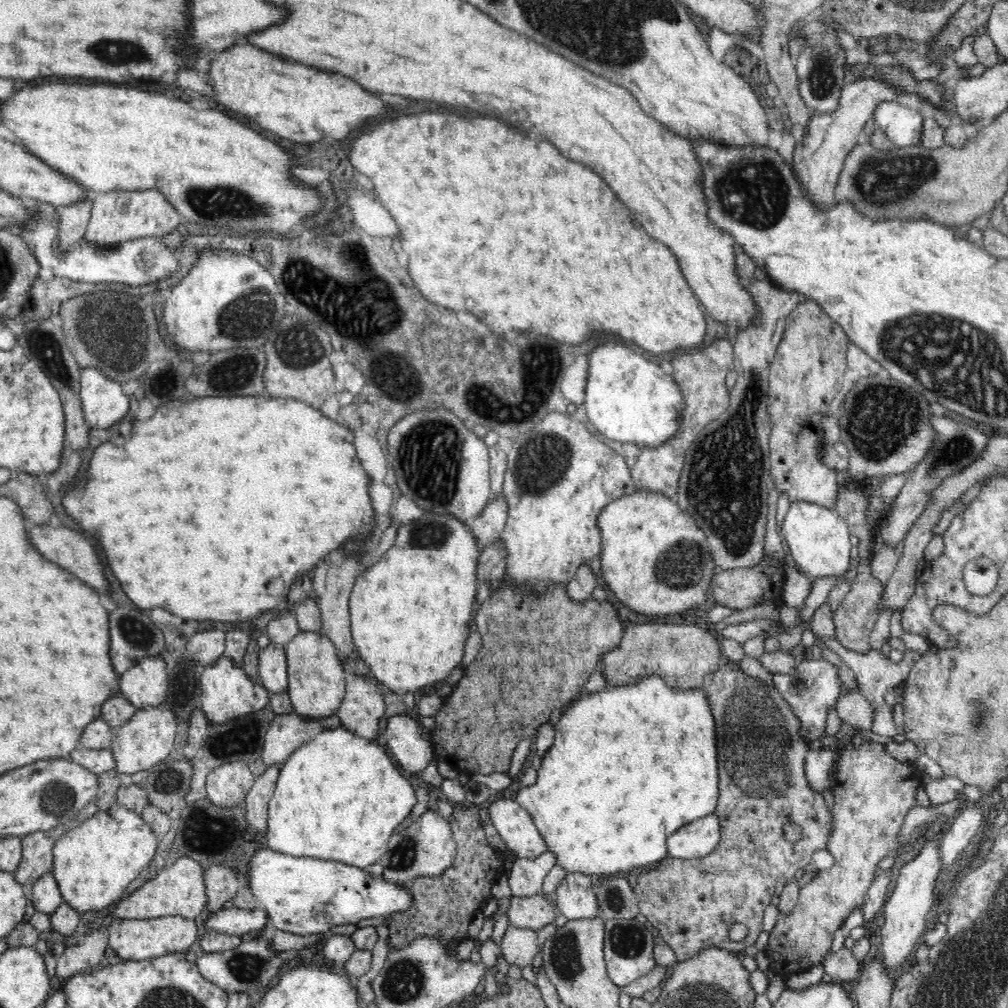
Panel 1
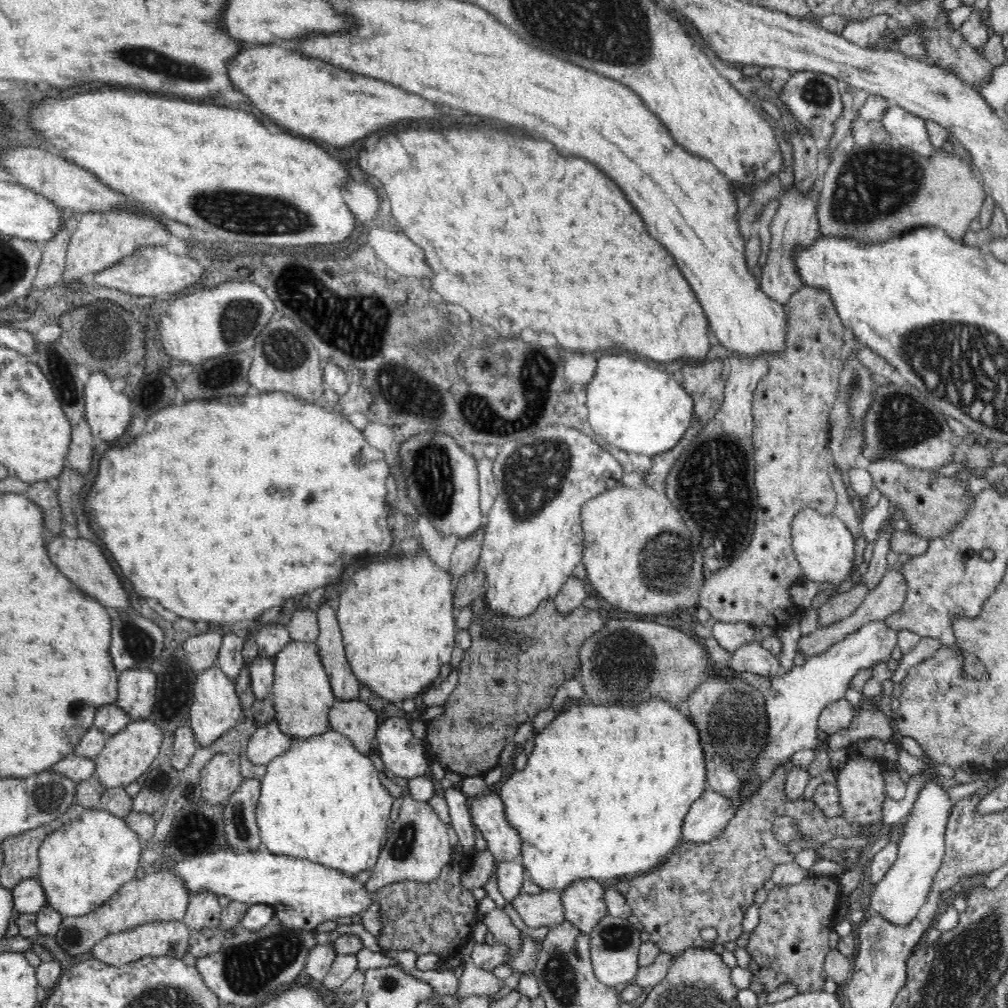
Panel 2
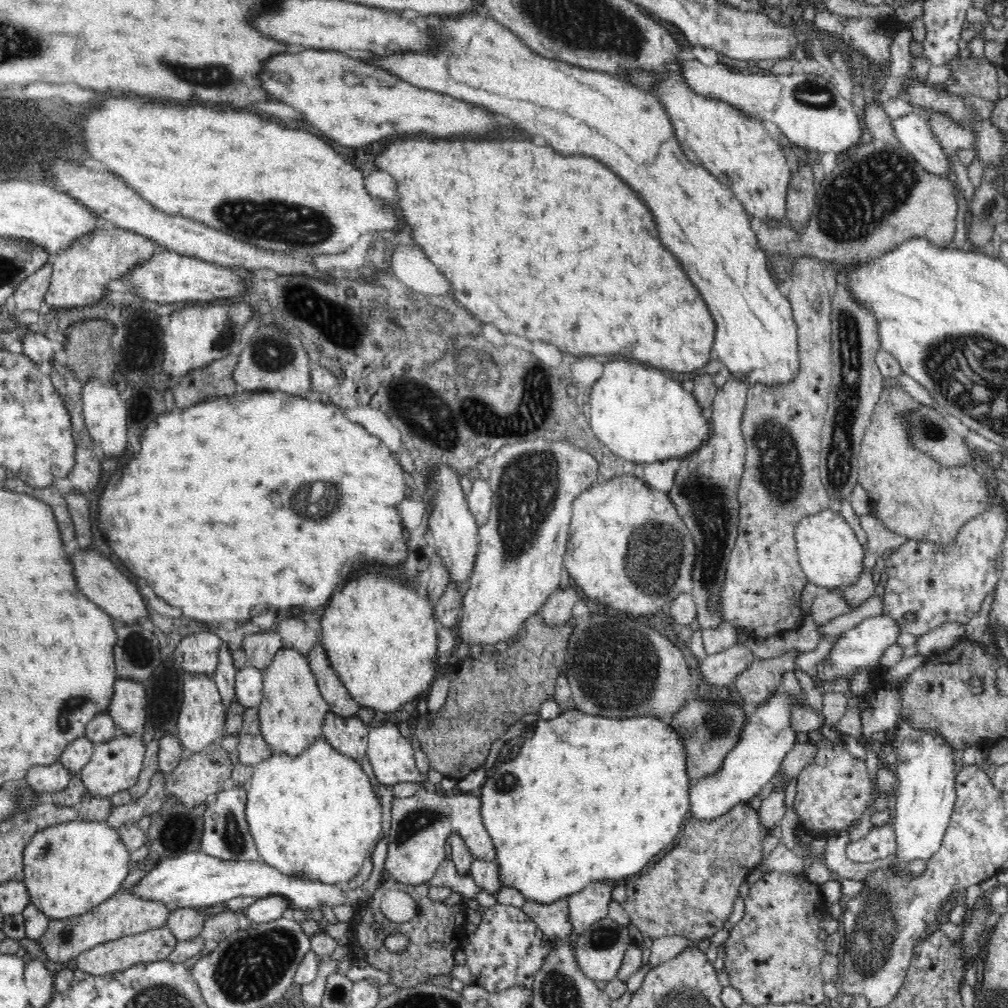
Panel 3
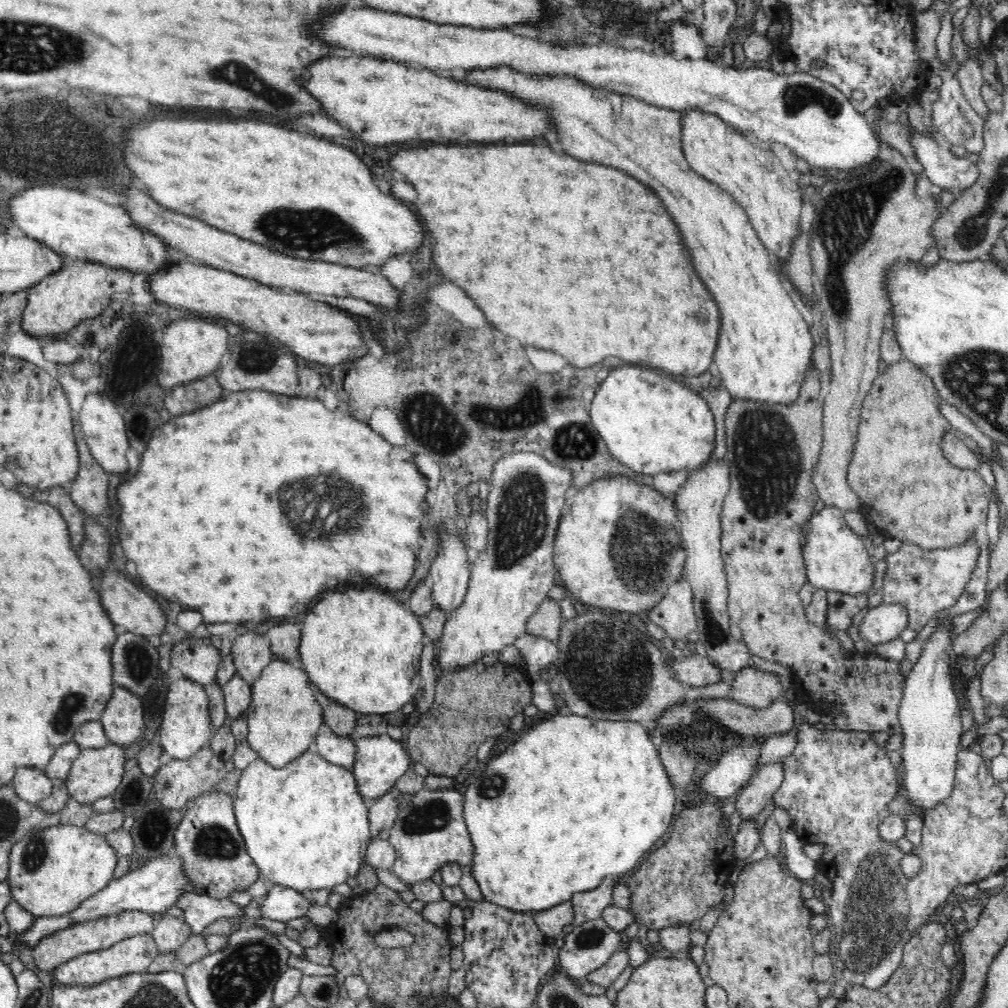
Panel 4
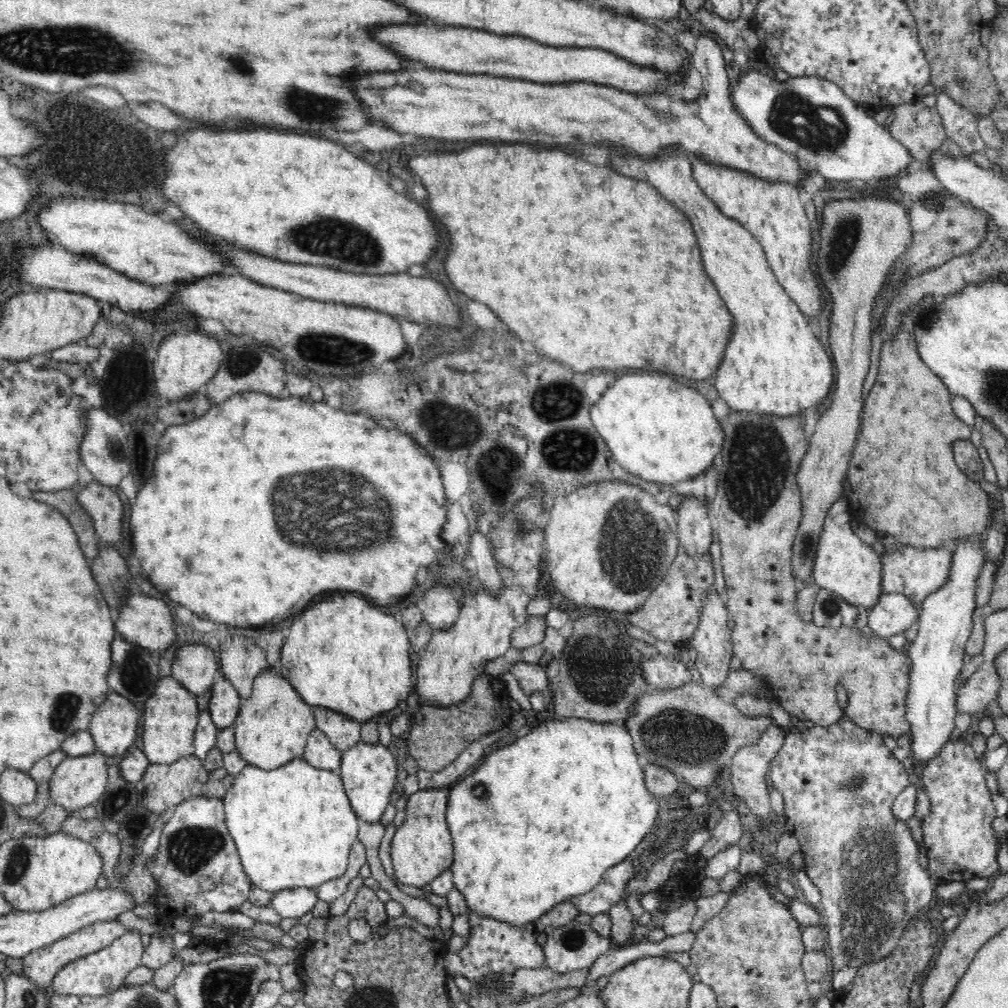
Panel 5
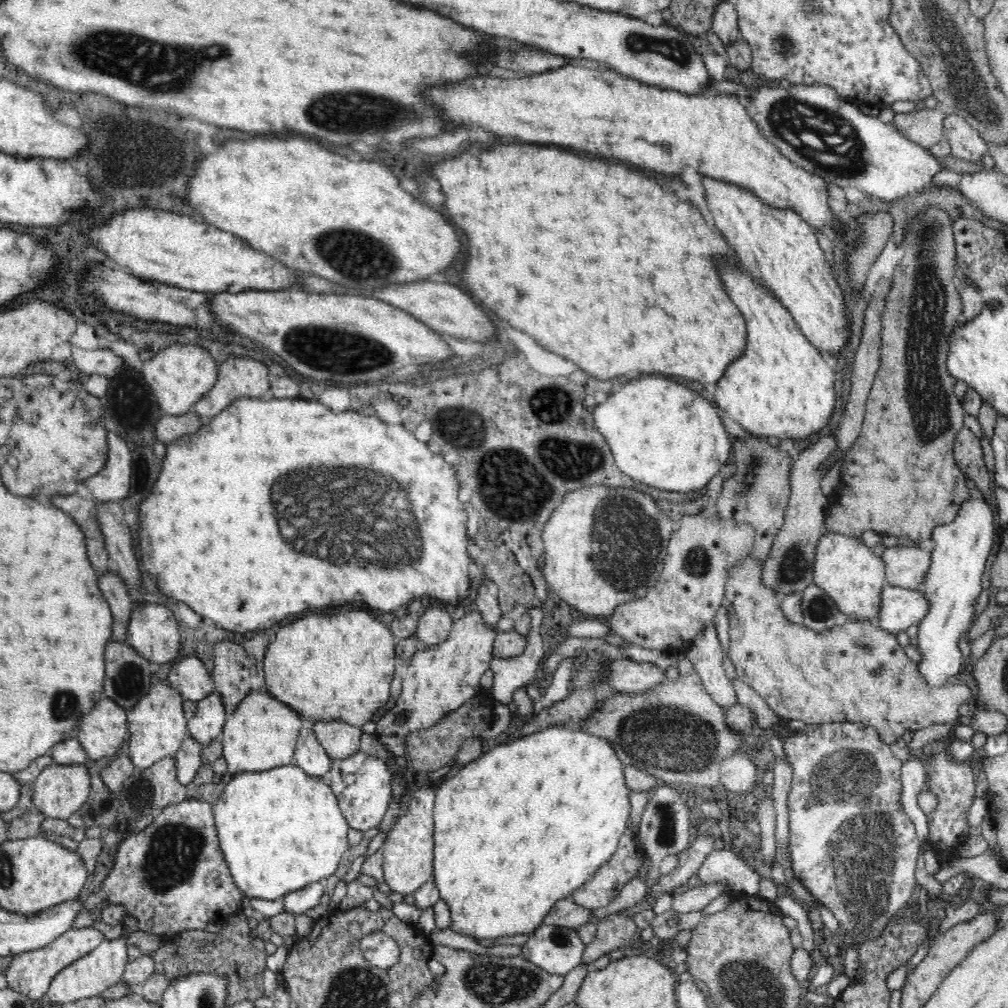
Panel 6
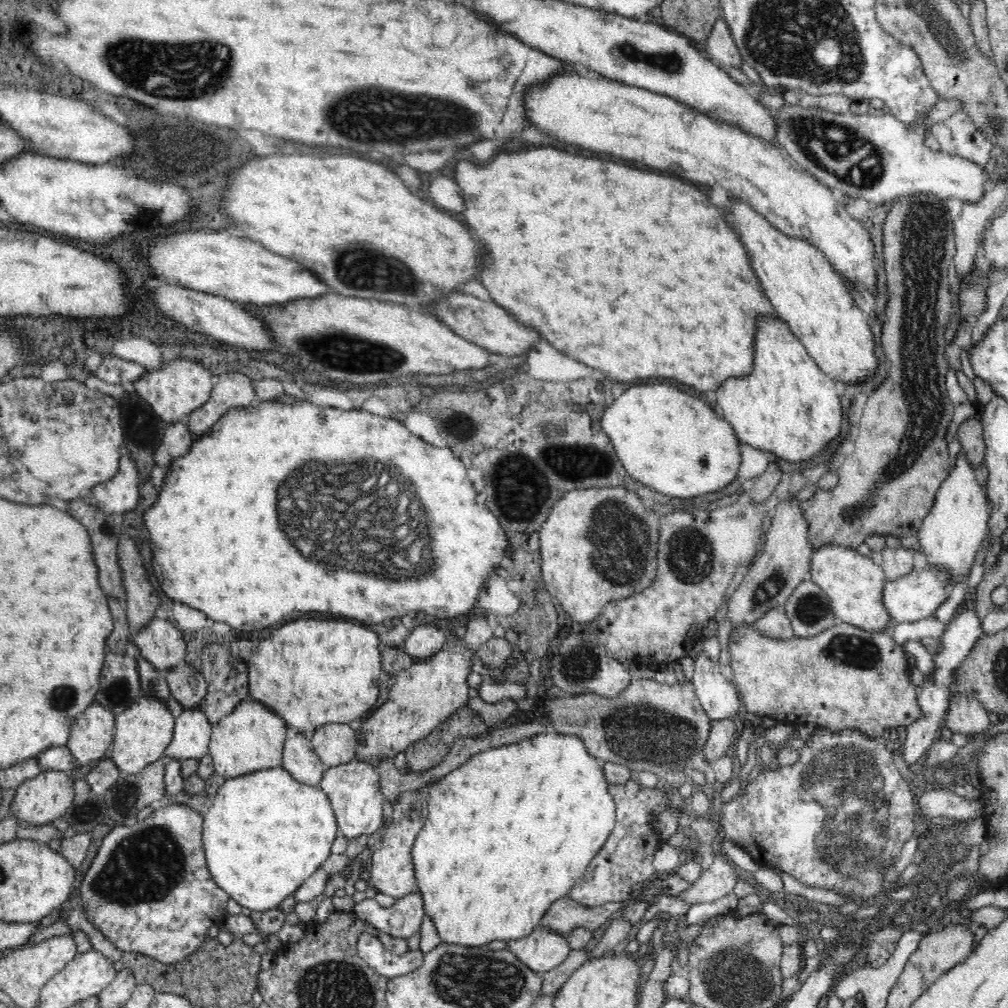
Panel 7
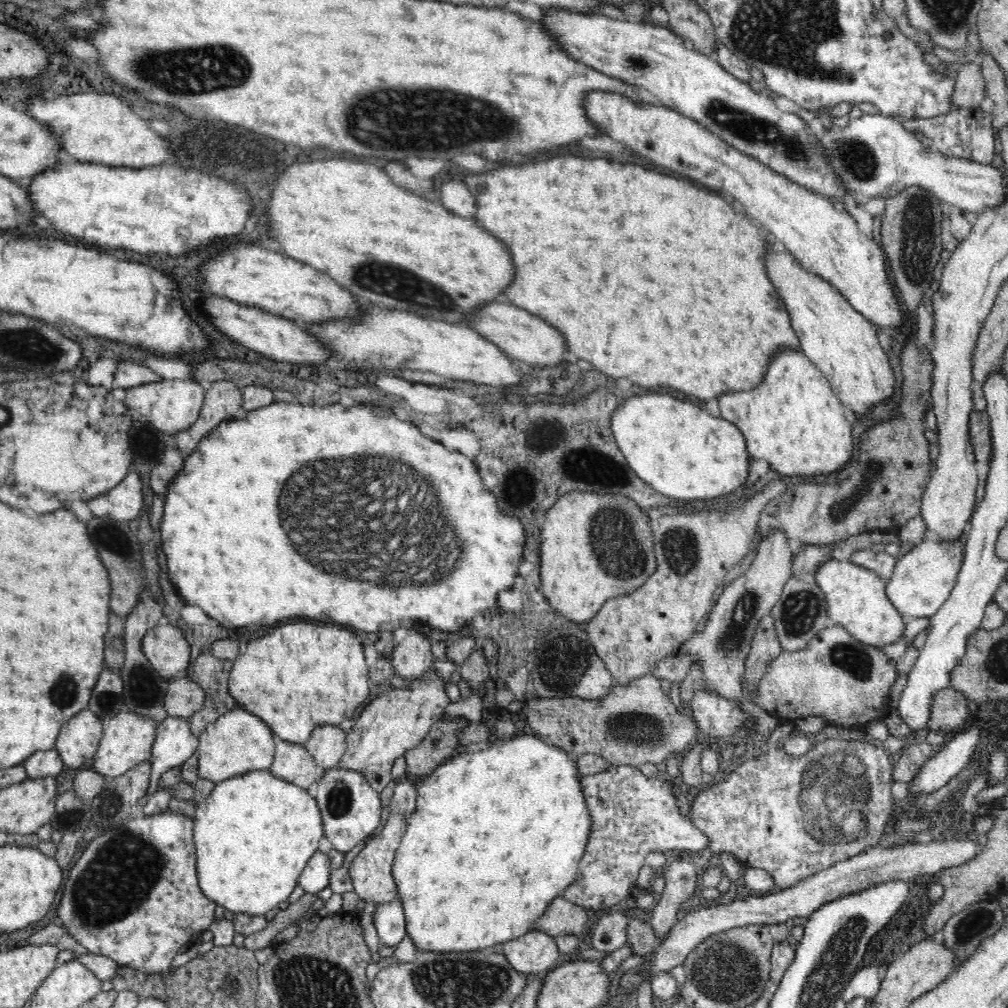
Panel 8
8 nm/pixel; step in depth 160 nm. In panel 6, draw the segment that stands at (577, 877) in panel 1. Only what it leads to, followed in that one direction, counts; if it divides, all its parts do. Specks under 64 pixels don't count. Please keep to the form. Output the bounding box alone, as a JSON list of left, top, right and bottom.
[571,818,645,909]

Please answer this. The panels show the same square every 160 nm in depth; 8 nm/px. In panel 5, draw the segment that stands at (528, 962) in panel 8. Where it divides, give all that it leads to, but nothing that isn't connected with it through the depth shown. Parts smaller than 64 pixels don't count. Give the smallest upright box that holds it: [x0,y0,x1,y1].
[542,920,613,973]

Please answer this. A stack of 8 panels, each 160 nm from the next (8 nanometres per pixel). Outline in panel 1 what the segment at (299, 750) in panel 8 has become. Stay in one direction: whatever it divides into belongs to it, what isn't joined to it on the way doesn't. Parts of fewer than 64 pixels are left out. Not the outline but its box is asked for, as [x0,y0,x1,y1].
[336,672,385,741]

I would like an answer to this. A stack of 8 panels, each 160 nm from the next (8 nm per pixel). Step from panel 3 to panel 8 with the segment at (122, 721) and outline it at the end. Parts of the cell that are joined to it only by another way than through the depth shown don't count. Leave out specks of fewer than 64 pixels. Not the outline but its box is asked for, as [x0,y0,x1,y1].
[55,708,102,769]

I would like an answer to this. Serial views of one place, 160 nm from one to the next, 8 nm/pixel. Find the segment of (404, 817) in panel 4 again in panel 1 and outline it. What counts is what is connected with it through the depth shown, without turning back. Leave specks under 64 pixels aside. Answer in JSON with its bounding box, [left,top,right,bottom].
[379,795,549,885]

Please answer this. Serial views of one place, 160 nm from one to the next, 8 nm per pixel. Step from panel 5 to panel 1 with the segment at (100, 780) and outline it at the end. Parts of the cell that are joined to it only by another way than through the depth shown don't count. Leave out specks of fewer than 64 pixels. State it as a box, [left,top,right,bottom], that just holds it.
[110,707,177,775]

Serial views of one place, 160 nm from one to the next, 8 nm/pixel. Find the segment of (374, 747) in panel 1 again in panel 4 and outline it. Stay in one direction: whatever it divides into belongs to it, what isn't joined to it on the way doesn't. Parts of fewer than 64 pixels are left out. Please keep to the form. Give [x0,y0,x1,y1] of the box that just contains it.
[232,748,372,892]

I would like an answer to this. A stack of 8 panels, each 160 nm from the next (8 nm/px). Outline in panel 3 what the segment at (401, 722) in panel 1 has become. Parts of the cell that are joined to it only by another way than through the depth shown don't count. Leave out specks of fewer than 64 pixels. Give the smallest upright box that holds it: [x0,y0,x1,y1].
[366,720,427,791]

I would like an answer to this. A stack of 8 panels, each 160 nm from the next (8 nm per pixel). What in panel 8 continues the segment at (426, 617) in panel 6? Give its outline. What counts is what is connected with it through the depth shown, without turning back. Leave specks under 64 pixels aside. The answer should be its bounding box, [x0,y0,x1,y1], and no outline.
[391,631,432,679]

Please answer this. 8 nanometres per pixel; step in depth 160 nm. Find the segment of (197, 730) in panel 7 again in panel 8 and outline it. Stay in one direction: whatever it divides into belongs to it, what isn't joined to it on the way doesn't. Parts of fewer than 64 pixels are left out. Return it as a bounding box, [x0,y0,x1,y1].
[138,717,198,806]

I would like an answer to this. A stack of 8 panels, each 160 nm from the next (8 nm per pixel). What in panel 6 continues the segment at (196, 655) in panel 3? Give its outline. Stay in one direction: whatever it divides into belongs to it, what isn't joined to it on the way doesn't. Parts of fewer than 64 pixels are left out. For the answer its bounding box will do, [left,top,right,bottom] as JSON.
[167,654,215,703]

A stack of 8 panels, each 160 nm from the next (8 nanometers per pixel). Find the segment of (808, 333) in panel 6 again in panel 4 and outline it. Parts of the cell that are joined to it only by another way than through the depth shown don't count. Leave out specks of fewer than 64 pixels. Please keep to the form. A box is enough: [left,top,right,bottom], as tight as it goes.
[682,108,803,262]

